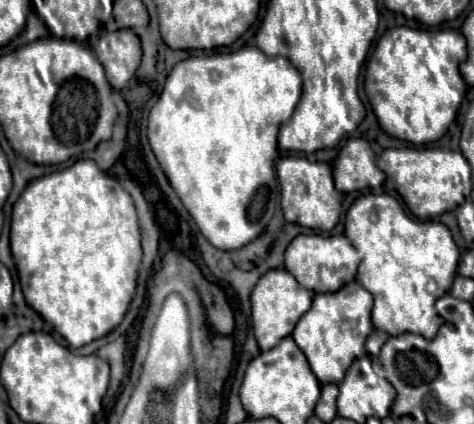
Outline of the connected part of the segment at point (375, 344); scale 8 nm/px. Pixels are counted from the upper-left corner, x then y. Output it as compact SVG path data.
M373 331L369 337L367 337L367 343L365 343L365 349L367 349L367 353L369 355L373 355L373 357L377 357L379 355L379 349L381 349L381 345L387 341L387 333L383 333L383 331Z

